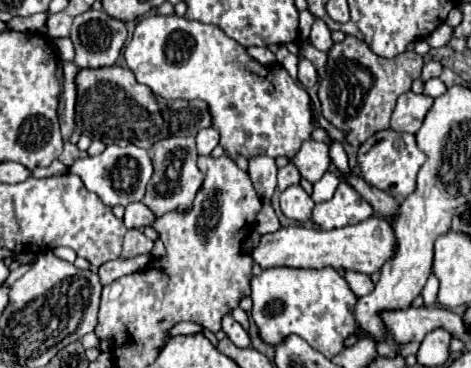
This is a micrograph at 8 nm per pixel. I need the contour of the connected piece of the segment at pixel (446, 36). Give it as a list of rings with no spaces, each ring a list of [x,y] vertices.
[[[446,23],[440,24],[440,26],[438,26],[438,28],[436,28],[436,30],[434,30],[426,40],[431,47],[446,46],[453,37],[453,30],[454,28]]]

